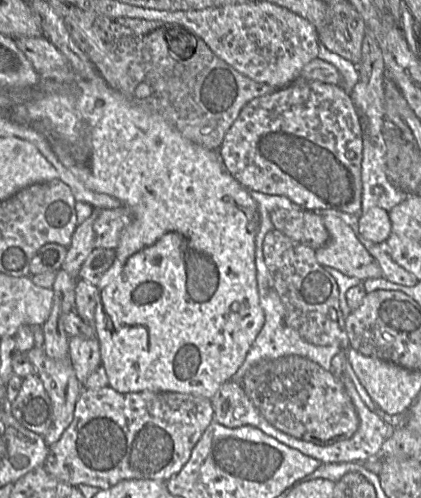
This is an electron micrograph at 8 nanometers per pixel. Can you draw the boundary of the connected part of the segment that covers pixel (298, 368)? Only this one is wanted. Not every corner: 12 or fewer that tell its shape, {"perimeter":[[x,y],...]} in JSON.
{"perimeter":[[288,354],[244,392],[275,428],[317,445],[360,420],[341,381]]}

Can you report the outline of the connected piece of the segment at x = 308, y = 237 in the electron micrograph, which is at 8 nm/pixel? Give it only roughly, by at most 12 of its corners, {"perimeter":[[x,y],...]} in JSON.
{"perimeter":[[304,208],[270,213],[275,229],[317,250],[329,240],[322,215]]}

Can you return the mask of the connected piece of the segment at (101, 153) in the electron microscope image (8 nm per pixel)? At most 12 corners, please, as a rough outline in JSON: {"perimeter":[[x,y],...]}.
{"perimeter":[[68,67],[3,97],[132,215],[108,386],[212,398],[265,323],[218,150]]}

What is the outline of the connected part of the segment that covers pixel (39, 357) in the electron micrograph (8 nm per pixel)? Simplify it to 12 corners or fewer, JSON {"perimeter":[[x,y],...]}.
{"perimeter":[[26,353],[53,406],[51,447],[71,424],[82,384],[69,357]]}

